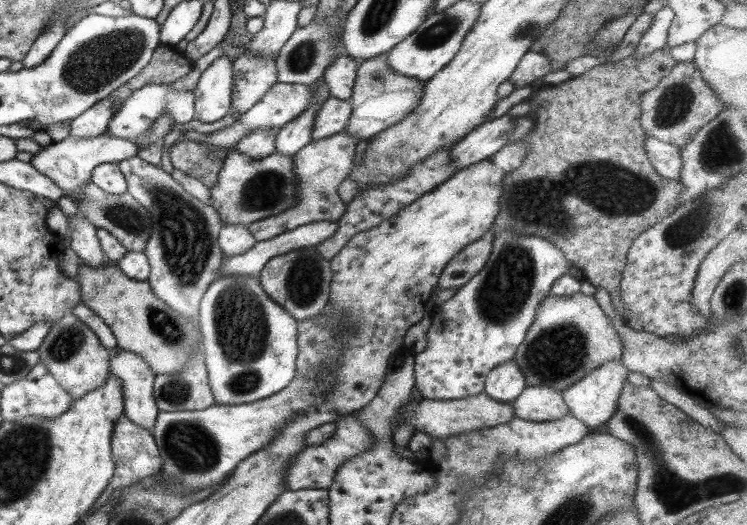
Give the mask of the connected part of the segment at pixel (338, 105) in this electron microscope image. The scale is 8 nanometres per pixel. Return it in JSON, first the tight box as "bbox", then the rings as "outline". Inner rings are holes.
{"bbox":[311,96,351,140],"outline":[[[329,96],[315,112],[311,140],[329,138],[337,132],[342,132],[349,121],[351,109],[348,101]]]}

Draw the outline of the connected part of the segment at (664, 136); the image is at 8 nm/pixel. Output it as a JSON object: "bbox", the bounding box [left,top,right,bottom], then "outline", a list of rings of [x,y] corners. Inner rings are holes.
{"bbox":[639,61,725,149],"outline":[[[685,61],[675,62],[673,68],[652,89],[642,94],[639,108],[639,125],[647,137],[681,149],[699,128],[713,120],[725,106],[703,80],[697,65],[693,61]]]}

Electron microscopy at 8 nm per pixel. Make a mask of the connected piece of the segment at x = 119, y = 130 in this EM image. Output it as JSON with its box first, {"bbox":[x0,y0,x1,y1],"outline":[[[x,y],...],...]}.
{"bbox":[106,84,194,145],"outline":[[[147,84],[134,90],[127,100],[123,101],[121,108],[113,112],[111,119],[107,122],[106,133],[120,140],[127,140],[133,145],[145,145],[147,143],[147,131],[162,112],[169,115],[169,119],[175,124],[185,124],[193,120],[194,96],[193,91],[176,91],[169,85]]]}

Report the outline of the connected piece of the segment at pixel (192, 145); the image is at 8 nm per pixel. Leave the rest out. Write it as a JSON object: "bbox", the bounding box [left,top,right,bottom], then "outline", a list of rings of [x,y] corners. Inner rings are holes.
{"bbox":[174,139,230,189],"outline":[[[183,139],[175,144],[174,165],[179,172],[195,178],[206,188],[213,189],[223,161],[230,150],[209,152],[203,144]]]}

